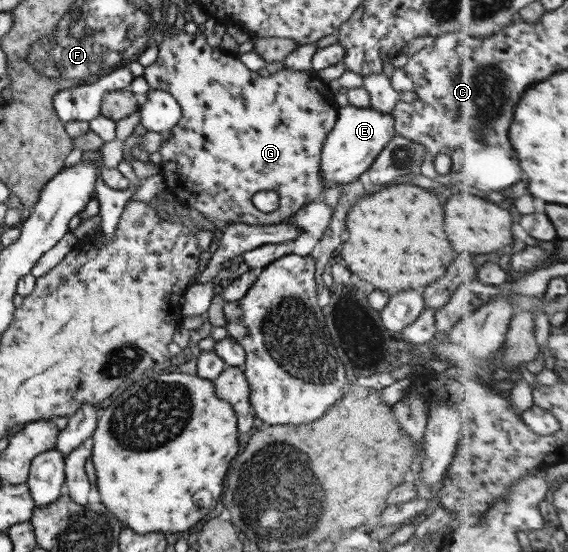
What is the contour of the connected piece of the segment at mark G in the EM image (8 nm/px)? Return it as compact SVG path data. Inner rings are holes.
M174 24L163 28L162 32L161 42L156 44L156 58L153 63L143 69L142 77L147 81L149 88L168 92L177 101L181 109L181 119L178 120L173 129L164 133L166 142L158 150L161 154L161 162L157 166L157 173L163 178L165 190L188 209L197 209L203 217L213 223L213 229L219 230L219 232L223 231L223 225L227 225L231 221L249 226L277 224L298 211L303 205L317 200L318 195L325 189L325 184L322 182L323 176L319 174L318 170L320 151L326 135L333 128L337 119L337 106L334 102L334 95L329 90L327 83L323 83L311 70L296 71L283 68L274 74L260 76L257 72L245 68L245 65L241 63L236 55L223 52L219 48L214 49L207 46L203 34L200 32L188 34L184 30L176 31ZM261 191L273 191L277 194L277 197L279 197L277 209L271 212L260 212L253 207L252 196Z

